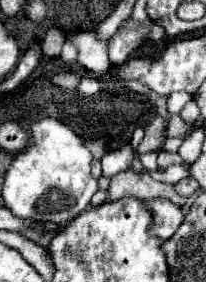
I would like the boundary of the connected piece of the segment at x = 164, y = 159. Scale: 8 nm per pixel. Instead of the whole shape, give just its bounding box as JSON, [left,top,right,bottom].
[158,149,182,169]

